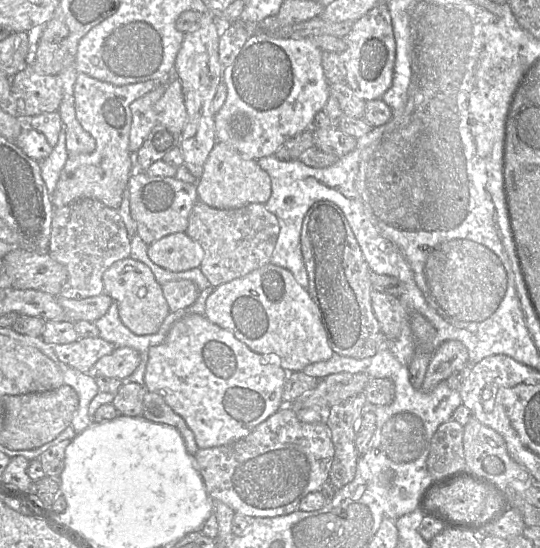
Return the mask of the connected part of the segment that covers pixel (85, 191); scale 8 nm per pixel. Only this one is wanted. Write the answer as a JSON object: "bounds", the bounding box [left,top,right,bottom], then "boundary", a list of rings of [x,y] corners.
{"bounds":[51,73,162,210],"boundary":[[[84,73],[77,74],[74,84],[76,118],[82,128],[94,138],[96,147],[95,150],[89,154],[68,155],[66,164],[51,196],[54,208],[61,208],[81,199],[95,199],[111,209],[118,210],[133,169],[131,153],[129,151],[129,134],[132,123],[130,105],[133,101],[143,97],[158,87],[160,82],[162,81],[146,81],[115,86],[99,81]]]}

